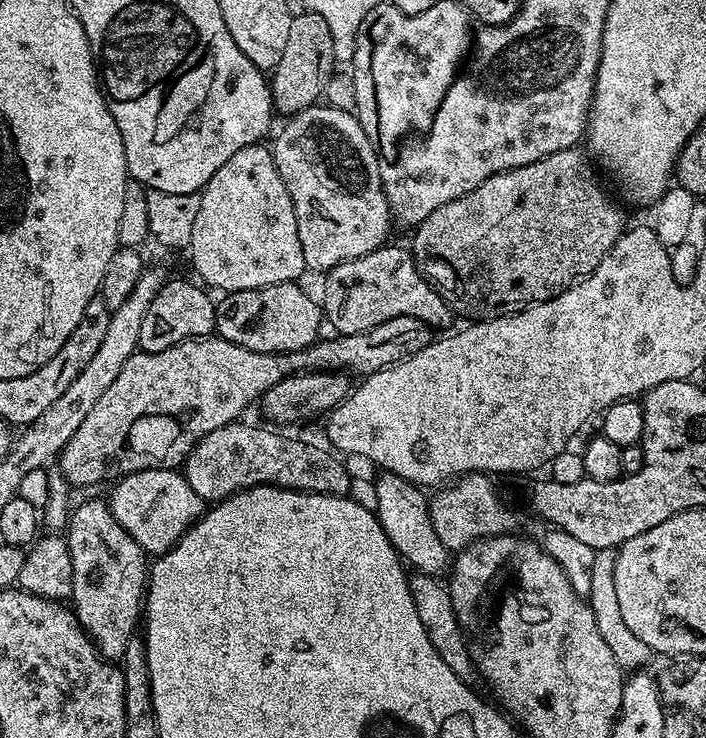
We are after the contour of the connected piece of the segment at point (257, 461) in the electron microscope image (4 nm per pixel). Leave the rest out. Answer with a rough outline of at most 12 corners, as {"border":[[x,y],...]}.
{"border":[[275,427],[210,430],[182,465],[205,502],[259,484],[347,496],[339,455]]}

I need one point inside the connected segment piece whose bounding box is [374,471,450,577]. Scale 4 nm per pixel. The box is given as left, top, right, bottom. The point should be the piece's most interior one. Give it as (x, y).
(403, 512)

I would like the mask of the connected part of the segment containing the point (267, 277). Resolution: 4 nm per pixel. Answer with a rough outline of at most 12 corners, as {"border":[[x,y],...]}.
{"border":[[271,147],[238,150],[200,196],[190,251],[227,294],[305,275]]}

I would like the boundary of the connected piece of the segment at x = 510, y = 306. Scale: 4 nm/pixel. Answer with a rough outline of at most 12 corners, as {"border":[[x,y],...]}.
{"border":[[579,147],[494,174],[410,251],[472,322],[552,300],[626,231]]}

